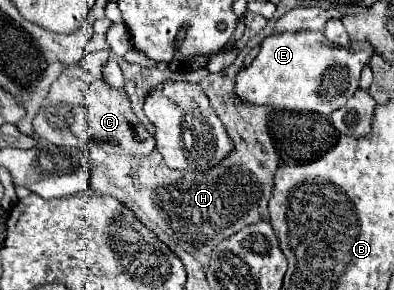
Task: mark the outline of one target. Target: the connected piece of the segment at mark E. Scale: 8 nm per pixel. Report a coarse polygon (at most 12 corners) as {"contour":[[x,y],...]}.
{"contour":[[274,33],[236,75],[240,99],[330,115],[370,43]]}

